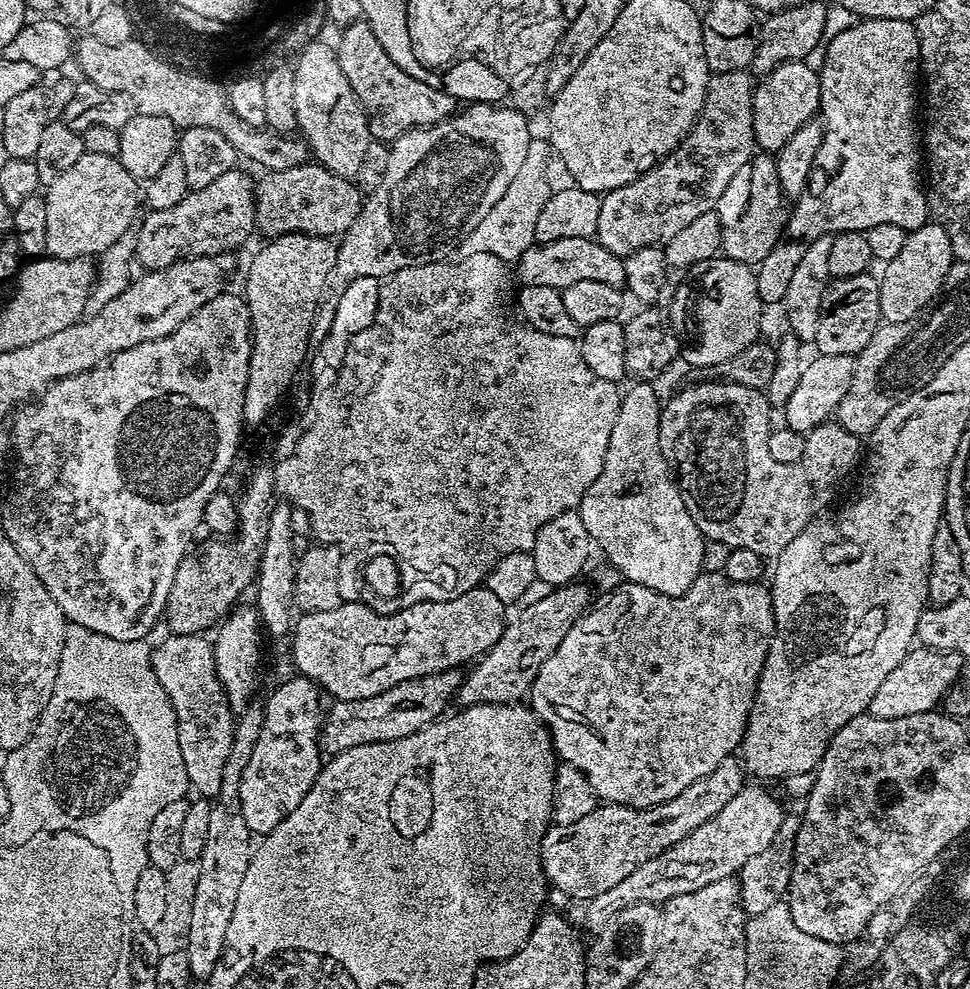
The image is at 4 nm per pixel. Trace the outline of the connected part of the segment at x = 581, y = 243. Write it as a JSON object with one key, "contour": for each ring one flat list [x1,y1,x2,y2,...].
{"contour":[[587,236,545,237,543,240,537,238,522,246,518,258,512,261,510,280,516,288,542,286,566,293,574,286,586,286,586,282,621,283,622,264,606,254,606,250,602,250,602,246,598,246,595,239]]}

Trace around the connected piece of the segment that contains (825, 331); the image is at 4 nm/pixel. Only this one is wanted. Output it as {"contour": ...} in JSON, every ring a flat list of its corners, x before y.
{"contour":[[872,278,854,282,841,280,829,287,826,302,822,302,822,314,818,326,818,348,821,353,855,361,856,357,862,354,862,350,866,350,866,346,874,342,874,334,878,334,878,330,882,327,882,306,878,302,879,289,879,283]]}

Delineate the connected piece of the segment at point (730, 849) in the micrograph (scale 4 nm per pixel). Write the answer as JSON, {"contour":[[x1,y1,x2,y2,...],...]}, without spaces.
{"contour":[[746,784,742,787,744,788,738,788,729,795,719,811,706,822,700,823,694,831,688,832,662,854,647,859,614,886,589,897,585,903,587,906,582,910,587,929,593,934,599,934,608,919,630,906,659,904,676,893,743,871,754,855,771,843,784,821,786,808,783,808,772,793,764,789,767,787,758,784]]}

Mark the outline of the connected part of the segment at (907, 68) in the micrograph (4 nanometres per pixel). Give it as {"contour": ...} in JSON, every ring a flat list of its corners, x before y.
{"contour":[[894,18,861,19,852,25,850,30,838,34,838,38,827,41,828,49,824,59,824,67,819,69,820,74,820,111,824,121,824,138,822,150,818,150,818,158,814,158,812,173,808,179,806,190,799,200,795,201,788,217,788,223,782,230,778,242,774,242,774,250,770,250,770,258,758,269,762,294,769,302,787,301,790,294,790,285,794,282,794,274,798,274,802,262,806,262,806,254,814,250,814,246,836,239,838,234,845,232,863,232,870,230,870,226,878,226,882,222,890,222,893,226,902,226,909,230,918,230,923,224,929,223,928,198,922,187,922,136,918,131,918,61,920,59,920,43,916,37,915,23]]}

